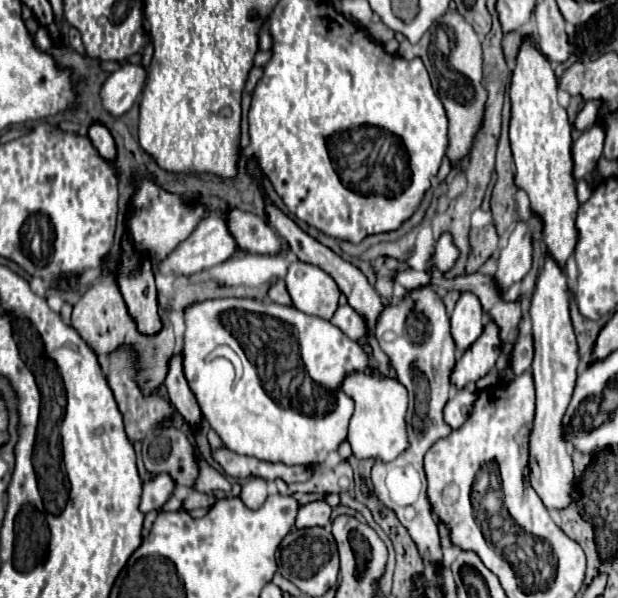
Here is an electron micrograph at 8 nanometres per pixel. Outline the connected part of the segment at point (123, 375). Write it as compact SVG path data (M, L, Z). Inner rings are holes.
M119 349L119 351L111 353L109 355L109 361L111 361L111 365L109 365L109 387L113 389L115 401L119 405L121 415L123 415L127 437L129 437L129 441L139 441L163 417L171 417L175 411L173 411L171 403L165 397L159 397L159 395L155 395L155 397L143 397L141 395L141 391L133 383L133 369L131 369L131 361L129 361L129 351L127 349Z

